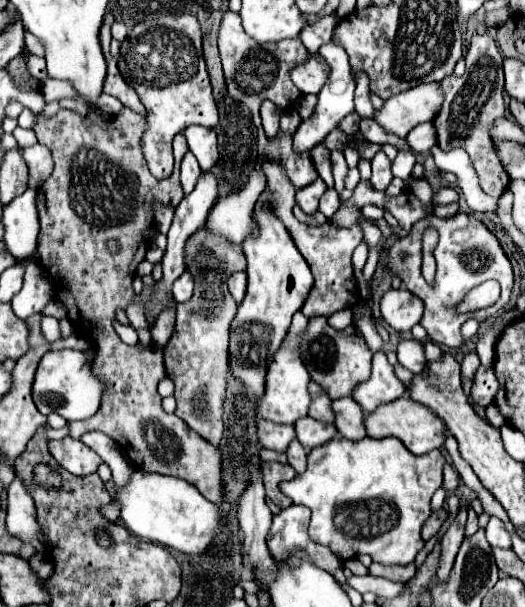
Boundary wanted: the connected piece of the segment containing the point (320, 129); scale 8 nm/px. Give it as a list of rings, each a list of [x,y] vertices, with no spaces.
[[[335,35],[331,37],[331,41],[327,45],[323,45],[323,49],[319,49],[319,53],[325,57],[325,61],[329,63],[331,67],[331,75],[325,83],[325,87],[321,89],[319,93],[319,103],[315,107],[315,113],[301,121],[301,125],[297,127],[295,135],[293,135],[293,147],[295,147],[295,153],[307,153],[311,151],[315,145],[323,143],[323,139],[327,137],[327,133],[331,133],[339,121],[349,115],[351,111],[355,111],[355,103],[353,103],[353,91],[355,91],[355,83],[351,79],[351,67],[349,67],[349,59],[347,59],[347,53],[341,45],[335,45]]]

